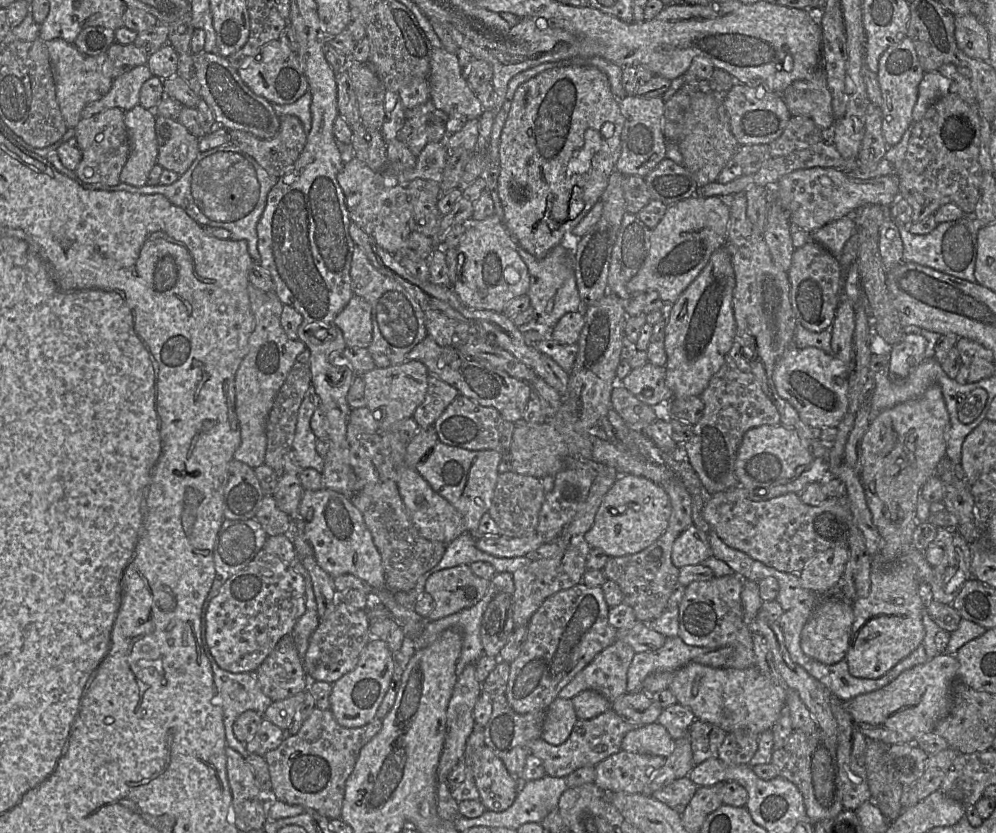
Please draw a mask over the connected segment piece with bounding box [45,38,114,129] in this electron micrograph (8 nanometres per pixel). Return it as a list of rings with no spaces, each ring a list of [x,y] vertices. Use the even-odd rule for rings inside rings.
[[[60,38],[45,42],[48,48],[50,65],[56,89],[59,108],[70,129],[74,129],[82,119],[81,112],[89,103],[101,99],[110,90],[113,78],[112,63],[106,53],[89,56],[79,52],[76,47]]]

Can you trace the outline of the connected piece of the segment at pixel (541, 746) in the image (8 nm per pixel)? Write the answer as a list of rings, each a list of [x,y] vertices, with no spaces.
[[[610,709],[590,720],[578,719],[569,738],[561,745],[547,743],[542,738],[533,741],[530,753],[542,761],[547,775],[566,778],[579,768],[595,767],[609,756],[620,752],[625,735],[638,726],[640,725],[629,722]]]

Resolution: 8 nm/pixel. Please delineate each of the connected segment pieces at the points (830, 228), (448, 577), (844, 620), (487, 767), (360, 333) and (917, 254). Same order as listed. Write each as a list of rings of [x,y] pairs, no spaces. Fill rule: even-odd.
[[[852,215],[843,216],[810,233],[811,241],[822,245],[835,257],[839,257],[851,236],[857,233]]]
[[[469,565],[447,568],[432,574],[425,586],[425,592],[435,601],[435,607],[428,619],[439,620],[476,605],[485,596],[489,585],[490,580],[476,576]]]
[[[821,597],[802,629],[800,644],[803,652],[827,665],[845,659],[853,622],[854,612],[850,602],[842,597]]]
[[[487,745],[473,753],[472,773],[487,810],[503,812],[512,806],[518,794],[517,781]]]
[[[353,295],[336,316],[335,324],[343,332],[346,346],[368,348],[372,341],[372,309],[358,295]]]
[[[964,215],[958,220],[942,222],[926,235],[915,235],[908,231],[905,224],[897,223],[903,242],[902,261],[916,263],[975,283],[975,262],[978,247],[980,223],[971,215]]]

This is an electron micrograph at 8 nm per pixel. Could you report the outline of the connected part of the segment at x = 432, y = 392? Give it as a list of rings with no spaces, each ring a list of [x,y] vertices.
[[[433,374],[428,375],[428,387],[424,401],[416,408],[413,418],[422,427],[434,425],[459,391]]]

